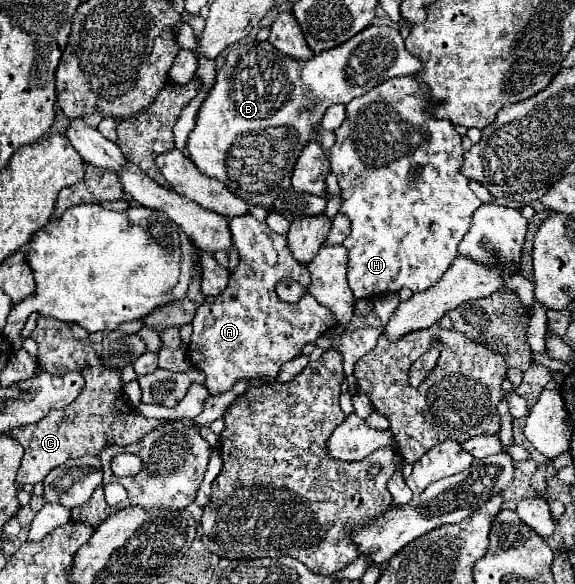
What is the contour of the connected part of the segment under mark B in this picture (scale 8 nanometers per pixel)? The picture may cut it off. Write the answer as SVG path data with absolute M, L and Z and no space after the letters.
M368 26L352 40L340 44L340 48L320 52L306 62L286 58L270 42L244 42L228 52L224 66L218 70L216 82L198 112L196 128L188 136L186 150L204 176L220 180L246 204L270 208L278 192L290 188L290 176L300 150L312 140L312 128L320 124L328 106L348 104L352 98L370 92L374 86L390 78L410 76L420 68L420 60L410 56L400 32L392 26Z

